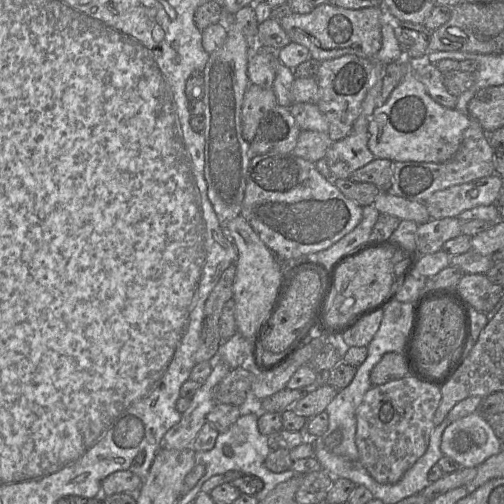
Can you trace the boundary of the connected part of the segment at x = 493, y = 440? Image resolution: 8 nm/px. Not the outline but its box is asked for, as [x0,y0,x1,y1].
[442,412,502,467]

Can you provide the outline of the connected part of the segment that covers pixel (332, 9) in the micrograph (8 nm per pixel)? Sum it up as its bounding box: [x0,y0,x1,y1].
[280,2,392,62]

